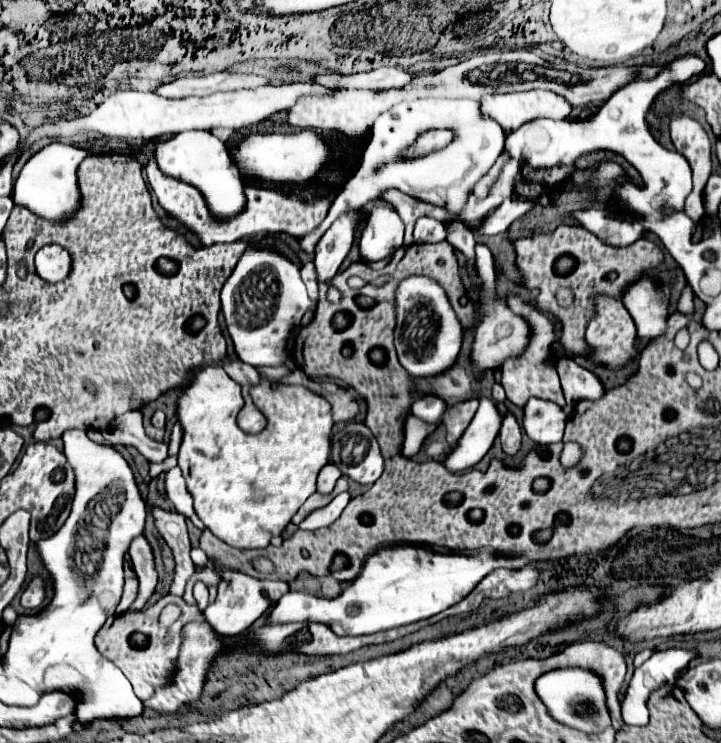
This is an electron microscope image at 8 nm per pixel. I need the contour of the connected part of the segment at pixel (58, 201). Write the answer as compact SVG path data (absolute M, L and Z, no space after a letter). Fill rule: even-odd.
M53 141L35 155L29 157L29 161L19 171L19 177L15 181L13 189L13 201L31 209L33 213L39 213L45 219L59 221L59 217L71 217L73 209L79 207L79 191L77 191L77 165L87 155L85 149Z

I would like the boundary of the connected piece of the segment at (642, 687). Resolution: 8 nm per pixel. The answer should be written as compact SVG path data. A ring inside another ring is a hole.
M667 649L657 651L649 661L635 669L625 699L621 703L623 721L627 725L645 727L649 723L647 699L649 695L665 683L675 681L675 671L685 669L689 661L695 657L693 651L687 649Z

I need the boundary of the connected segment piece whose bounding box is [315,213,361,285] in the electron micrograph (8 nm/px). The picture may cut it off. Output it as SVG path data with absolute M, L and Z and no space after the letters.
M351 213L337 219L317 243L317 249L315 249L317 283L331 285L331 279L337 275L343 259L347 257L353 245L353 231L357 227L359 215L361 213Z

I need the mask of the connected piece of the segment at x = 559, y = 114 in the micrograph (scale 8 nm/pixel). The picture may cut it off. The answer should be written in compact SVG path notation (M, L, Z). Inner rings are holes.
M523 91L523 93L507 93L507 95L487 95L481 101L481 109L489 113L503 129L515 131L525 121L537 117L549 119L565 119L571 113L571 105L551 93L551 91Z

